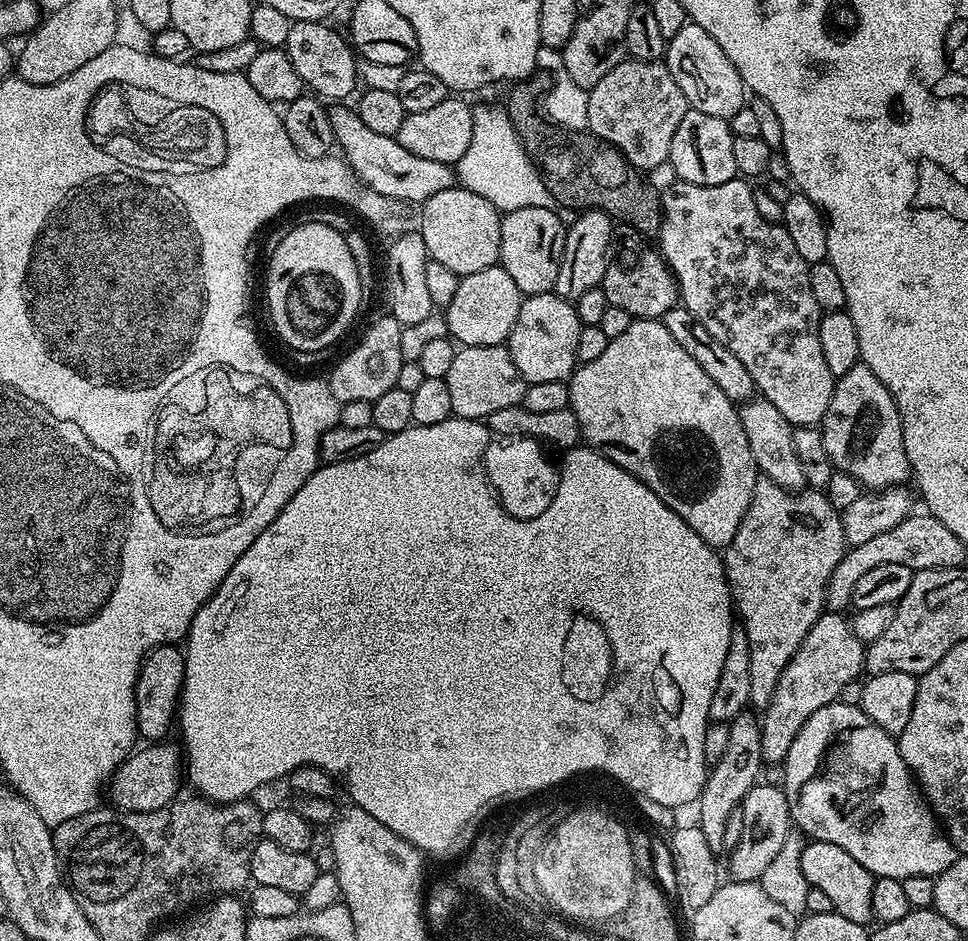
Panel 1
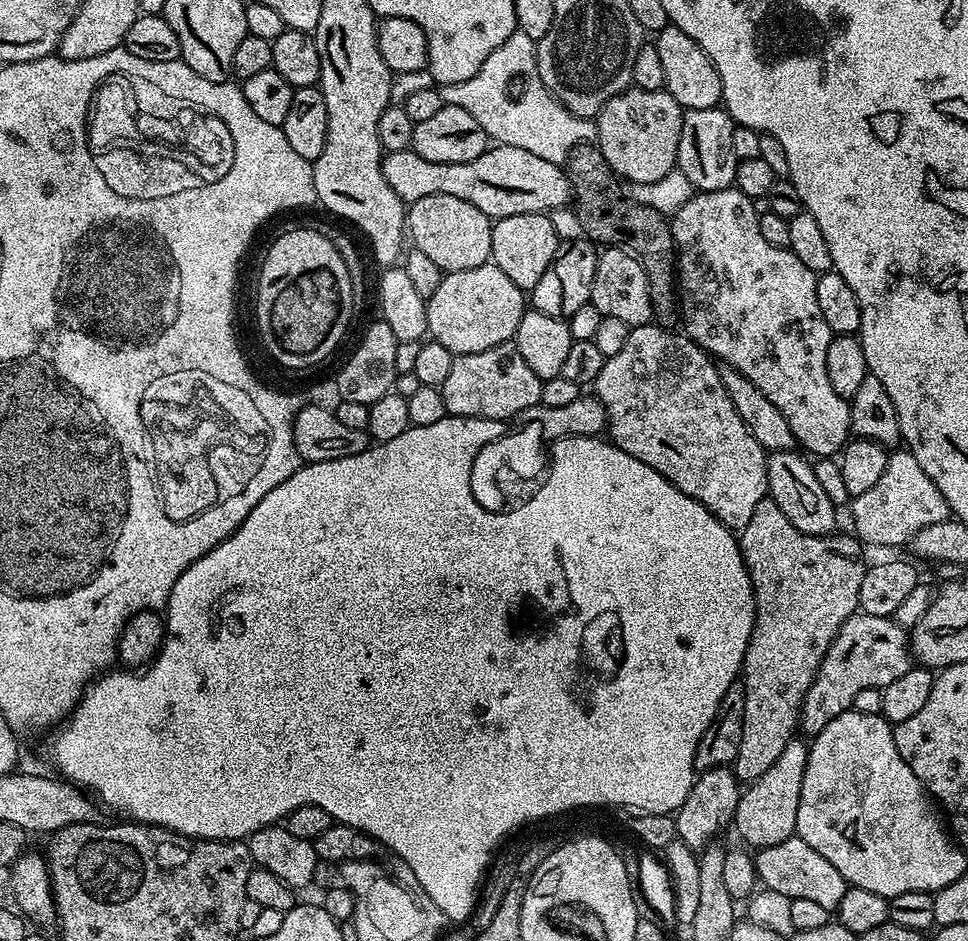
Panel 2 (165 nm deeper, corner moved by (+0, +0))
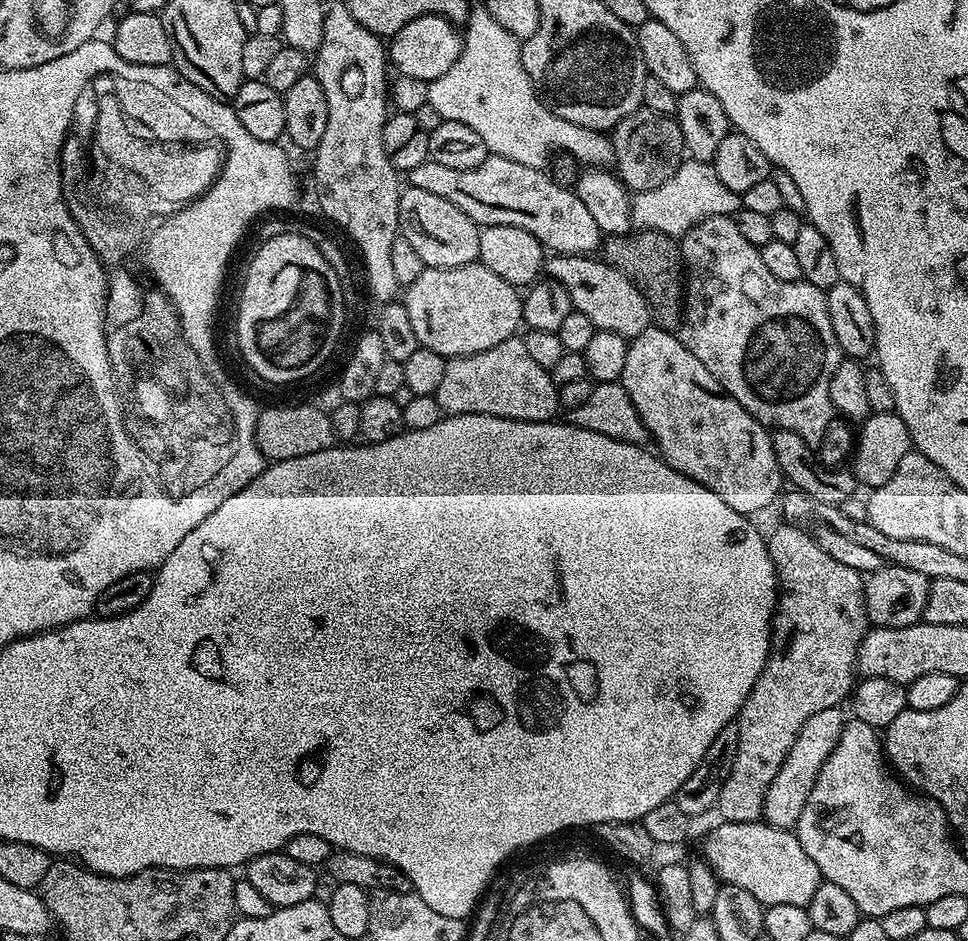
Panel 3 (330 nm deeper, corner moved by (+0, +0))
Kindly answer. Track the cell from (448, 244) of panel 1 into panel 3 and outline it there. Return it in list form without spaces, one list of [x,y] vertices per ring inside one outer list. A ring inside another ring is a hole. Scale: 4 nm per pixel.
[[[408,186],[400,193],[400,236],[418,250],[425,268],[457,268],[477,263],[480,228],[454,202]]]

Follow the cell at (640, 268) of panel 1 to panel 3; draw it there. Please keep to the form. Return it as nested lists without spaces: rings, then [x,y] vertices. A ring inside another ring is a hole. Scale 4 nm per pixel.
[[[552,254],[547,257],[546,272],[551,279],[557,280],[562,286],[566,286],[566,290],[572,299],[573,309],[586,314],[586,318],[590,318],[590,322],[594,322],[597,330],[610,330],[614,334],[622,334],[626,338],[642,334],[652,324],[652,313],[648,311],[647,298],[640,293],[636,283],[622,269],[615,268],[614,265],[605,262],[603,259],[597,258],[595,260],[596,258],[592,254],[582,256]]]

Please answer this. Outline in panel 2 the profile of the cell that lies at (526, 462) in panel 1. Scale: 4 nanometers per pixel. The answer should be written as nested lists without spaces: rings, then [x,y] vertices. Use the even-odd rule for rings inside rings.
[[[530,423],[518,430],[506,432],[476,455],[471,470],[471,492],[483,509],[503,511],[510,503],[531,499],[547,476],[550,460],[542,428],[537,423]]]

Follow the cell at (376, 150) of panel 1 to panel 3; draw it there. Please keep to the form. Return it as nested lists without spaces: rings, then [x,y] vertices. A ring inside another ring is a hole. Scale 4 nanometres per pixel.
[[[490,154],[477,168],[470,170],[454,170],[454,166],[442,166],[442,162],[429,158],[409,170],[406,180],[411,187],[454,202],[454,206],[478,226],[497,224],[530,230],[545,249],[556,254],[582,256],[595,253],[601,247],[602,233],[598,222],[590,218],[586,202],[582,202],[571,187],[559,188],[555,184],[557,181],[546,173],[539,168],[522,166],[522,162]]]

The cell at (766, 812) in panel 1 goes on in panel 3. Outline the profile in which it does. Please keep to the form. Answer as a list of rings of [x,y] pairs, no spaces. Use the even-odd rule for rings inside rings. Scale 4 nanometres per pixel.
[[[839,707],[818,710],[818,714],[813,714],[802,725],[802,730],[798,730],[794,746],[790,746],[782,766],[778,766],[778,774],[774,774],[774,782],[770,782],[770,790],[766,790],[762,820],[769,827],[792,830],[795,829],[798,818],[802,818],[802,810],[810,798],[810,790],[814,790],[814,782],[826,758],[830,758],[834,746],[838,746],[838,738],[846,723],[846,716],[840,711]]]

